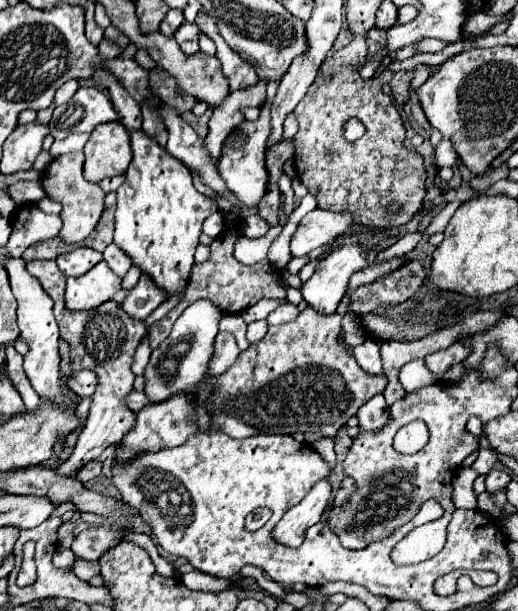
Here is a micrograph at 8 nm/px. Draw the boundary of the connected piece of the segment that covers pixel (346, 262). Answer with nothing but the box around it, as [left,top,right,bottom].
[303,241,369,313]

